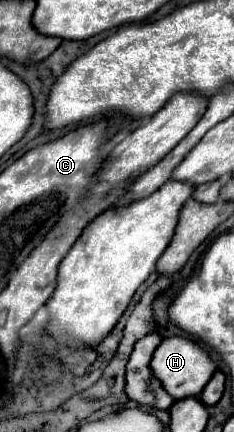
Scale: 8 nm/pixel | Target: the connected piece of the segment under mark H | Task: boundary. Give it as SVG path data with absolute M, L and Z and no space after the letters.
M169 337L159 343L159 347L153 353L153 359L149 363L153 377L163 385L163 389L175 399L187 399L187 397L199 397L203 387L209 383L209 379L215 373L215 363L209 359L209 355L195 343L183 337Z

